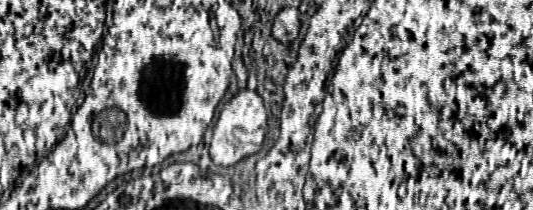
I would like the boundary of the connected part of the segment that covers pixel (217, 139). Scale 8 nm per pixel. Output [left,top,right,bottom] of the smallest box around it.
[211,90,267,166]

